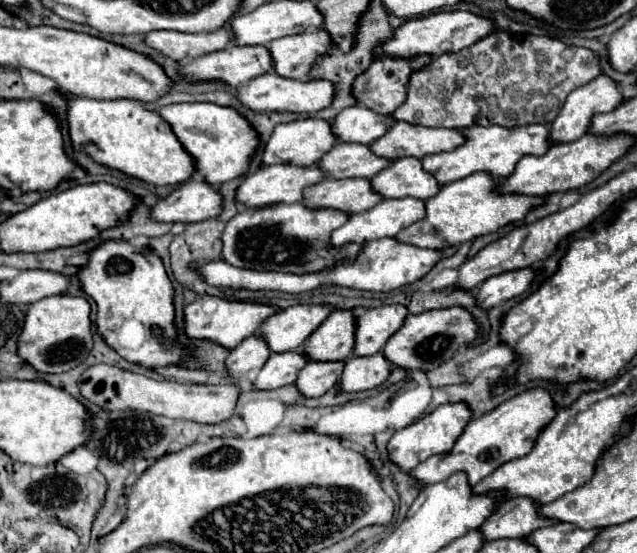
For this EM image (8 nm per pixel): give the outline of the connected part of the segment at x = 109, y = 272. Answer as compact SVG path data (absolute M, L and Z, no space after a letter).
M102 241L88 251L88 263L78 271L80 289L98 305L96 327L102 339L126 361L142 367L178 365L190 351L176 343L174 329L174 289L162 265L152 251L138 253L128 241Z

